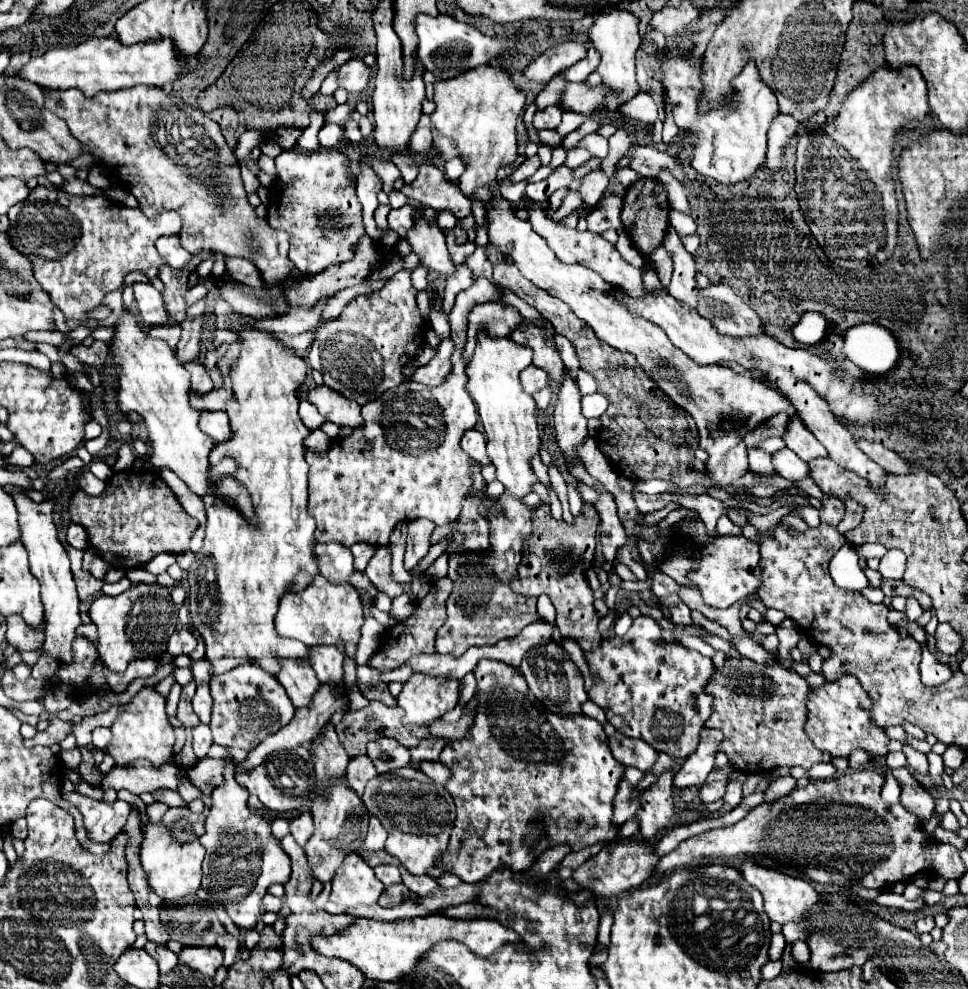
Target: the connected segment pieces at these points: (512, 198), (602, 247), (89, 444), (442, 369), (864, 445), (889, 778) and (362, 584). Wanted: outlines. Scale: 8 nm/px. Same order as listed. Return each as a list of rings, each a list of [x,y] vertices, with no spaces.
[[[524,179],[511,186],[501,185],[500,192],[503,198],[513,204],[516,209],[519,209],[523,205],[523,197],[525,195],[525,188],[527,186],[527,180]]]
[[[529,207],[529,221],[533,225],[533,229],[537,229],[537,233],[541,233],[541,237],[545,237],[545,241],[549,243],[549,247],[557,253],[557,257],[563,261],[563,263],[579,263],[579,265],[585,265],[593,271],[597,271],[607,283],[611,285],[621,285],[621,289],[633,297],[633,299],[641,299],[645,297],[647,289],[643,287],[643,279],[641,279],[641,269],[639,267],[633,267],[629,265],[621,255],[619,251],[615,249],[613,243],[605,241],[601,235],[595,235],[595,233],[589,233],[589,231],[577,231],[577,229],[567,229],[559,223],[553,223],[553,219],[545,217],[543,209],[541,207]]]
[[[102,430],[102,433],[99,437],[94,440],[85,440],[84,447],[92,454],[98,455],[99,452],[106,447],[109,440],[109,436],[105,430]]]
[[[449,335],[449,337],[443,337],[439,347],[437,347],[437,353],[435,357],[423,365],[423,367],[417,367],[415,373],[411,375],[413,381],[417,383],[423,383],[423,385],[429,385],[429,387],[439,387],[445,383],[445,377],[453,371],[453,363],[451,363],[451,355],[453,351],[457,349],[457,343],[455,339]]]
[[[857,439],[857,443],[861,445],[861,449],[865,449],[865,453],[869,453],[869,457],[881,465],[887,473],[891,475],[907,475],[909,473],[909,463],[903,461],[895,451],[885,449],[881,443],[869,443],[863,439]]]
[[[882,765],[879,770],[885,775],[885,783],[881,791],[881,797],[890,803],[898,802],[901,794],[901,789],[895,777],[888,772],[888,767]]]
[[[355,571],[353,573],[353,581],[349,581],[357,591],[367,591],[369,593],[369,597],[371,597],[371,601],[375,599],[375,595],[379,593],[375,587],[373,587],[373,583],[363,575],[363,573],[359,573],[359,571]]]

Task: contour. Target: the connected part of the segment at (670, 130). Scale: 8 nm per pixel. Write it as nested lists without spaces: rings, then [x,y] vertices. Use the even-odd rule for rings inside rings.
[[[665,99],[665,119],[663,119],[662,141],[665,145],[669,145],[679,133],[678,127],[674,123],[673,113],[671,113],[671,105]]]

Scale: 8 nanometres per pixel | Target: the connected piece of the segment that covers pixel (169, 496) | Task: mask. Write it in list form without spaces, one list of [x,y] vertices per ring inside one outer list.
[[[121,471],[127,475],[121,475],[121,479],[111,479],[107,481],[107,489],[105,493],[91,497],[83,491],[75,491],[71,495],[71,503],[69,503],[69,511],[71,511],[71,521],[81,525],[87,531],[89,543],[95,549],[95,553],[111,567],[115,569],[123,569],[129,571],[133,567],[141,567],[145,563],[149,563],[155,555],[159,553],[183,553],[189,551],[189,541],[195,533],[195,529],[199,527],[199,521],[195,517],[191,517],[181,503],[177,501],[177,497],[173,495],[173,491],[167,487],[167,483],[159,477],[159,473],[153,471]]]

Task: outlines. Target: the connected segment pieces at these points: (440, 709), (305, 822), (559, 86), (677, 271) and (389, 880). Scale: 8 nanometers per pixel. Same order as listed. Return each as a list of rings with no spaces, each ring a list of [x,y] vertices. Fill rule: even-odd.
[[[413,673],[397,697],[399,707],[405,711],[403,721],[425,725],[443,717],[459,703],[457,685],[459,683],[451,679],[433,679],[425,673]]]
[[[301,813],[299,817],[295,817],[295,819],[291,821],[291,835],[295,837],[295,841],[297,841],[301,847],[311,839],[313,831],[315,831],[315,825],[313,825],[311,813]]]
[[[557,73],[549,83],[547,87],[537,95],[535,103],[537,103],[537,109],[545,109],[549,105],[557,105],[559,99],[561,99],[561,93],[565,91],[565,85],[567,85],[567,79],[563,73]]]
[[[667,229],[667,237],[663,241],[665,249],[673,255],[673,277],[667,287],[667,293],[673,295],[679,303],[687,305],[689,309],[697,309],[697,281],[695,281],[695,261],[685,251],[681,239],[673,229]]]
[[[377,865],[377,867],[375,867],[375,875],[377,875],[377,879],[379,879],[385,887],[401,881],[401,873],[399,873],[399,869],[393,867],[393,865]]]

